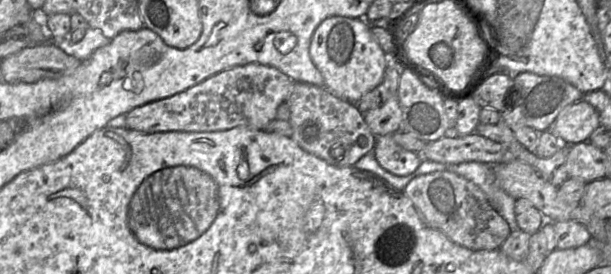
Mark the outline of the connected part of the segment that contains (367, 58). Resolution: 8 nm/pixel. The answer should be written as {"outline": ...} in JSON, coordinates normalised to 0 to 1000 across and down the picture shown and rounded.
{"outline":[[[534,66],[512,120],[506,193],[529,277],[532,318],[574,376],[586,376],[599,339],[627,296],[632,193],[609,131],[606,88],[596,66]]]}

